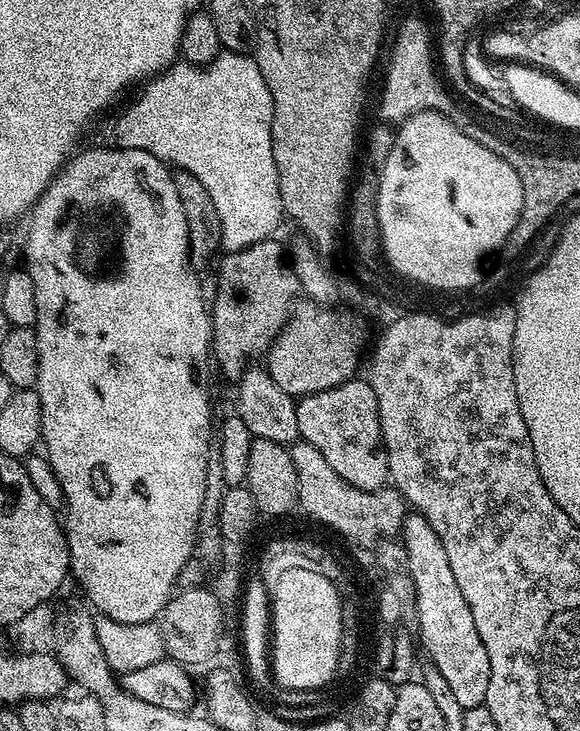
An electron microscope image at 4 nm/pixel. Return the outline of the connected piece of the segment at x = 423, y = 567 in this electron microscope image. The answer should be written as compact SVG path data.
M412 510L404 518L402 547L406 550L408 573L412 576L416 591L414 624L420 627L418 644L423 655L425 652L438 674L446 678L458 706L468 709L483 705L486 686L490 686L490 658L486 654L486 646L482 646L482 637L474 627L470 606L466 606L462 590L458 590L458 581L450 570L442 538L434 534L434 526L426 522L422 513Z

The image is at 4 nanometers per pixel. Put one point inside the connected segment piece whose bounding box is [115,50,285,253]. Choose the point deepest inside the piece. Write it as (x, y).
(214, 120)

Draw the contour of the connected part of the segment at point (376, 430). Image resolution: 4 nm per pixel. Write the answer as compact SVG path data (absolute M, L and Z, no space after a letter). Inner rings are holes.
M353 378L342 386L299 397L296 413L300 439L314 446L314 450L330 462L330 470L334 470L338 478L350 482L350 486L373 492L389 483L388 455L378 418L378 398L371 383L360 379Z

